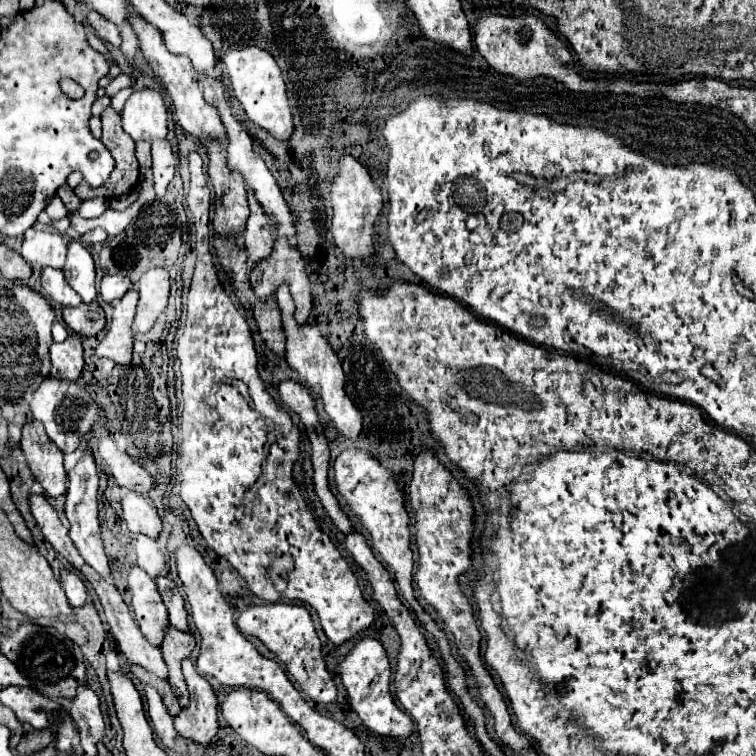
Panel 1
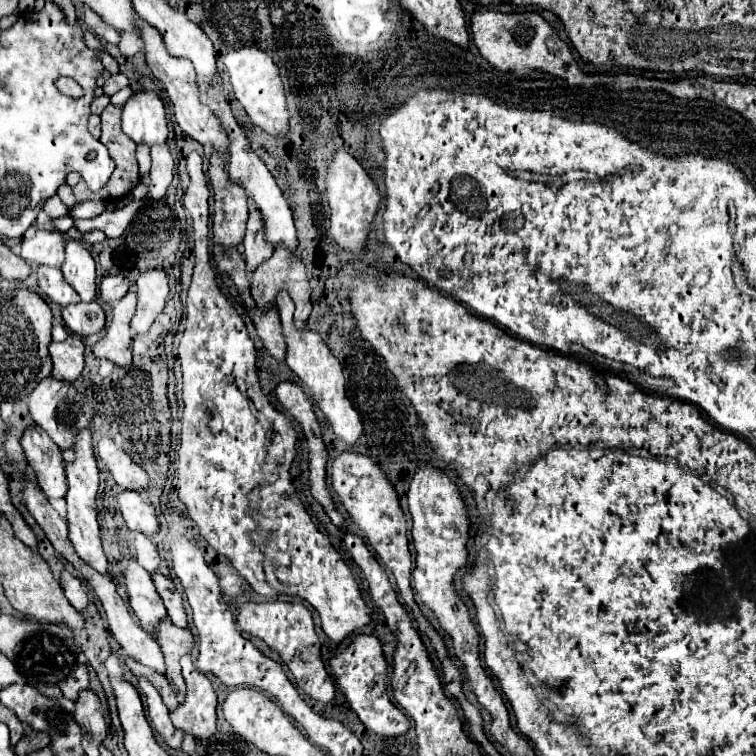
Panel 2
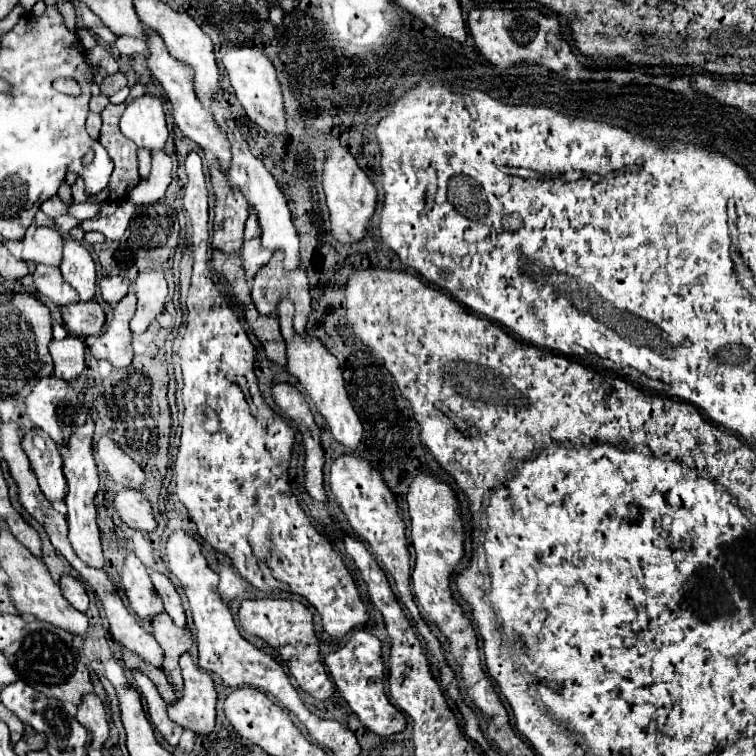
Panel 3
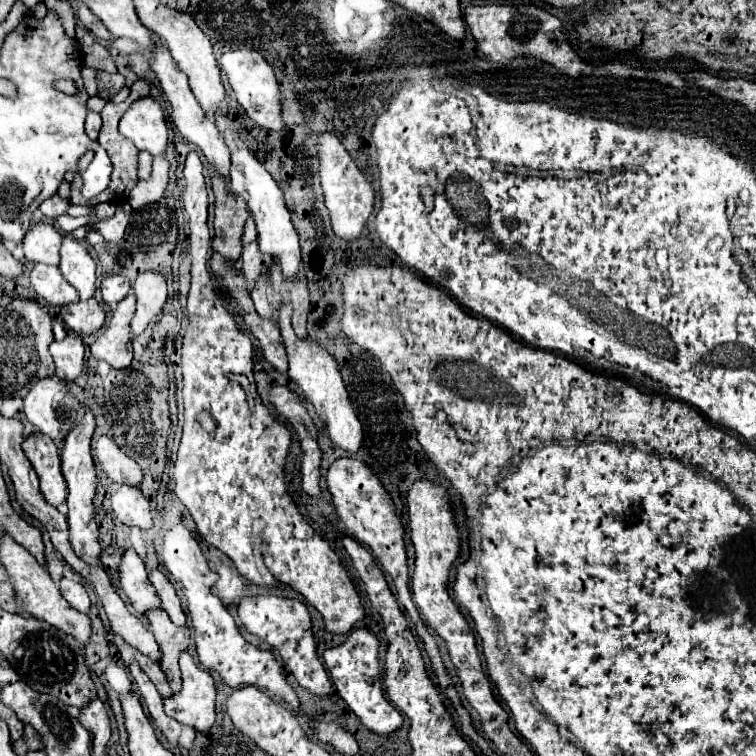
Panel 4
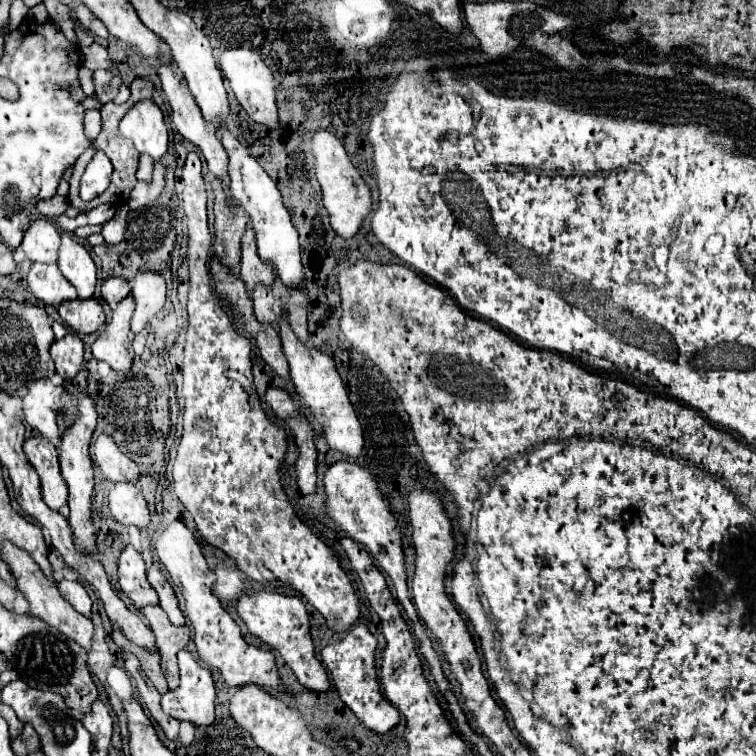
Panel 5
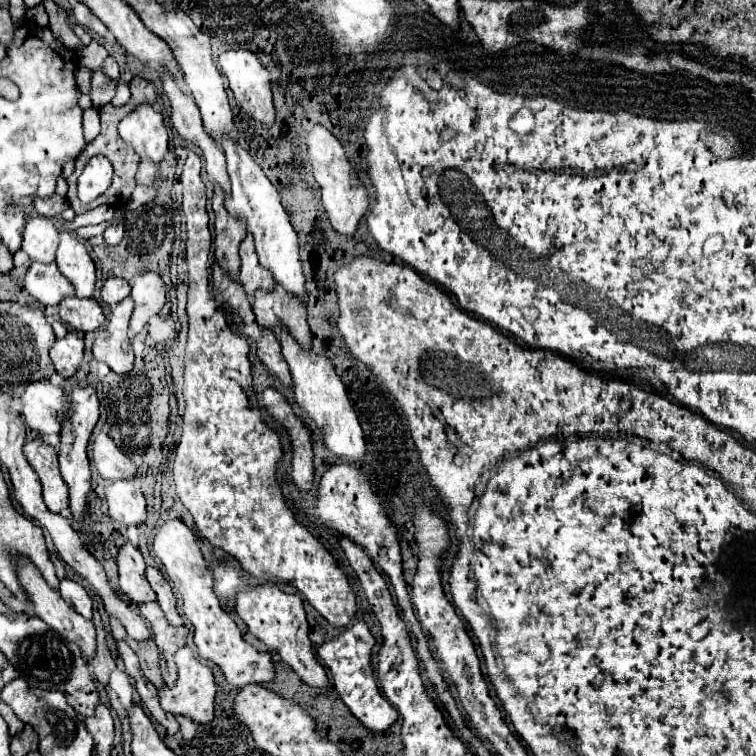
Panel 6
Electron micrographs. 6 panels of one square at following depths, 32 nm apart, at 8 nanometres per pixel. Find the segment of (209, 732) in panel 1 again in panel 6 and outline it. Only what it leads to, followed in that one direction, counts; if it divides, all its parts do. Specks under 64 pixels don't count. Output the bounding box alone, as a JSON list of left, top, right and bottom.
[160,646,216,724]

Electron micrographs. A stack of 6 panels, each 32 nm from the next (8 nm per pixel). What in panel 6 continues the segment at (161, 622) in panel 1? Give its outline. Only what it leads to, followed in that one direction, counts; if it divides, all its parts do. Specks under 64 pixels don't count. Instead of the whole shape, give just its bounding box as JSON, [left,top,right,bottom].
[118,542,156,604]

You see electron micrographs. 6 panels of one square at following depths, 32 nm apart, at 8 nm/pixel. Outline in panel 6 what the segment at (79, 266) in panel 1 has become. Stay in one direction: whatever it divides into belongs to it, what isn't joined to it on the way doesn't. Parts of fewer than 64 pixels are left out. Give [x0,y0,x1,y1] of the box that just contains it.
[56,232,96,298]

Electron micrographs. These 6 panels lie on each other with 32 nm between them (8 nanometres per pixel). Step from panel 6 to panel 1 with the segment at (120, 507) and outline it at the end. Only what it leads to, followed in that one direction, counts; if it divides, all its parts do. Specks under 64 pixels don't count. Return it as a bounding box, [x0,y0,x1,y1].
[122,492,162,538]

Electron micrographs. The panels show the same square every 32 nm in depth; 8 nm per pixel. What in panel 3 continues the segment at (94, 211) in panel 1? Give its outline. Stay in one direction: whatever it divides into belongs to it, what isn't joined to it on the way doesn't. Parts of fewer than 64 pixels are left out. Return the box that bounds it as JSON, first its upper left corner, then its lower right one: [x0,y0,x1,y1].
[68,202,100,220]

